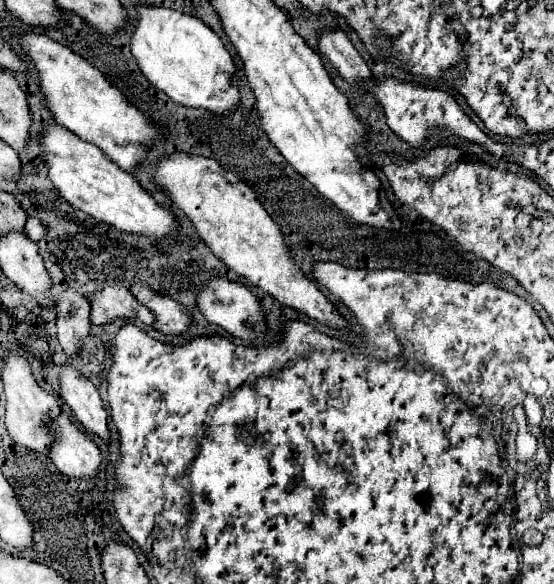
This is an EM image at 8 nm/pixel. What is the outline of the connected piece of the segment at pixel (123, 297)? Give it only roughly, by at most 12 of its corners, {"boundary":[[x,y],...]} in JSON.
{"boundary":[[122,284],[88,296],[92,324],[114,318],[138,318],[154,316]]}

